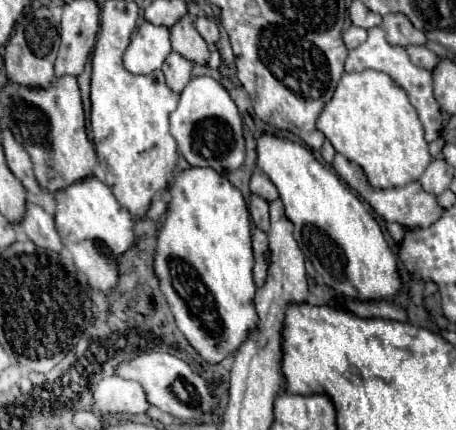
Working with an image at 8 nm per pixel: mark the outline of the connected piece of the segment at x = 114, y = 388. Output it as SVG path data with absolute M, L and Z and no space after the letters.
M120 376L104 378L94 390L94 410L98 414L144 414L150 408L144 388Z

